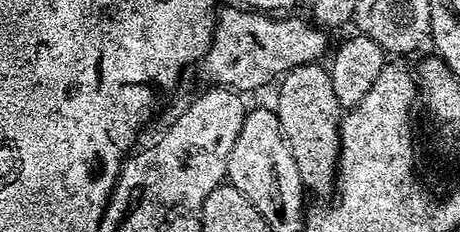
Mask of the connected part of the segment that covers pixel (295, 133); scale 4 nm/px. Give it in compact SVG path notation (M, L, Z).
M315 61L289 67L279 76L279 83L274 110L280 132L294 157L294 165L298 165L304 186L311 194L312 191L316 195L331 192L336 185L336 168L340 166L342 108L338 97L334 97L334 85L328 76L327 66Z

